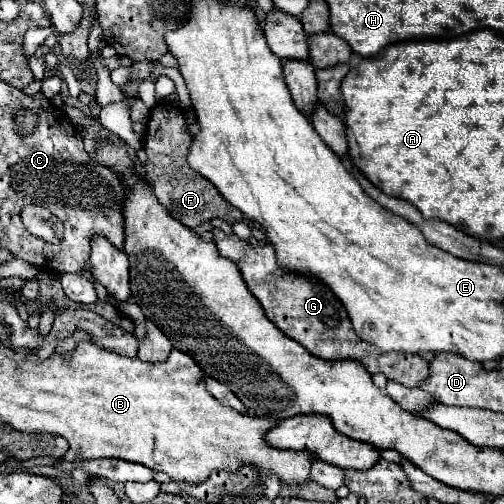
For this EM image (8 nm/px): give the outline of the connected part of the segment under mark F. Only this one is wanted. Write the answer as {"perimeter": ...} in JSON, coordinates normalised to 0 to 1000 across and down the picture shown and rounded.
{"perimeter":[[[313,202],[302,214],[286,266],[286,298],[294,306],[294,321],[286,325],[286,337],[302,361],[310,393],[337,417],[337,425],[349,437],[357,437],[373,452],[389,452],[405,440],[417,440],[421,433],[440,433],[456,444],[476,440],[480,421],[456,409],[413,353],[397,349],[389,337],[377,333],[369,317],[377,290],[381,290],[381,266],[373,266],[373,246],[361,218],[345,206]]]}

